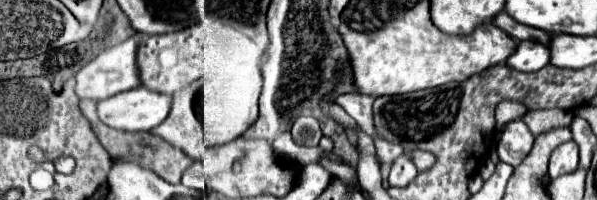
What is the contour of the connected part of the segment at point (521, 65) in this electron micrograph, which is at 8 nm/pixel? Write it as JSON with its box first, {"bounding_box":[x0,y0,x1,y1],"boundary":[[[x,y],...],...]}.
{"bounding_box":[506,40,552,72],"boundary":[[[524,40],[518,44],[518,54],[514,54],[514,58],[510,58],[510,62],[506,64],[522,72],[536,72],[550,66],[550,58],[552,50],[548,44]]]}

